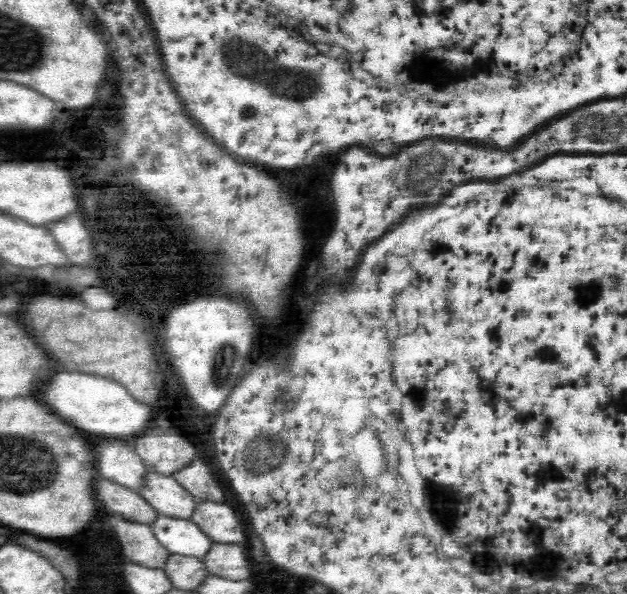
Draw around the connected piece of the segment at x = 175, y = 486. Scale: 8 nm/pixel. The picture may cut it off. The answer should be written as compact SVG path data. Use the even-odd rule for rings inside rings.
M148 472L144 487L138 494L147 500L158 514L181 519L190 519L196 508L195 497L171 476Z

